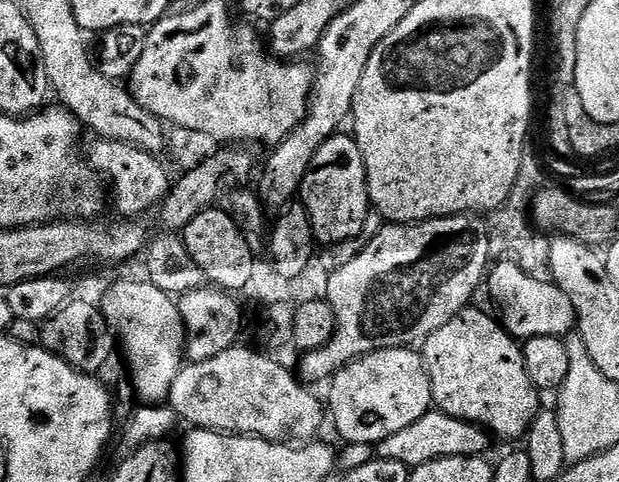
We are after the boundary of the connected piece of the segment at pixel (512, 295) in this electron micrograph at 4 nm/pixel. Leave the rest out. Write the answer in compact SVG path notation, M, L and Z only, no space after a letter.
M501 260L488 271L489 294L497 305L499 321L514 338L528 340L539 336L569 336L578 325L577 313L565 293L552 282L533 280L516 261Z

